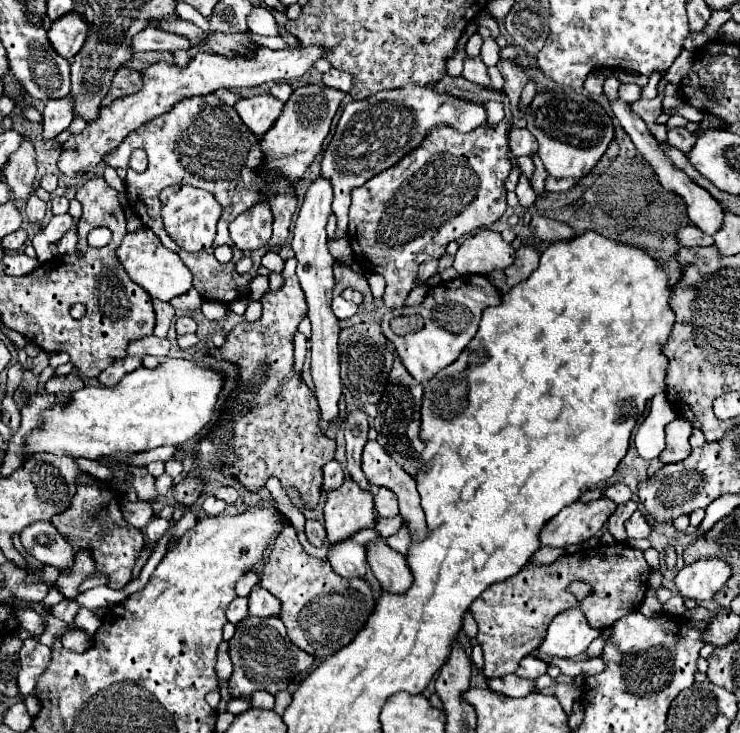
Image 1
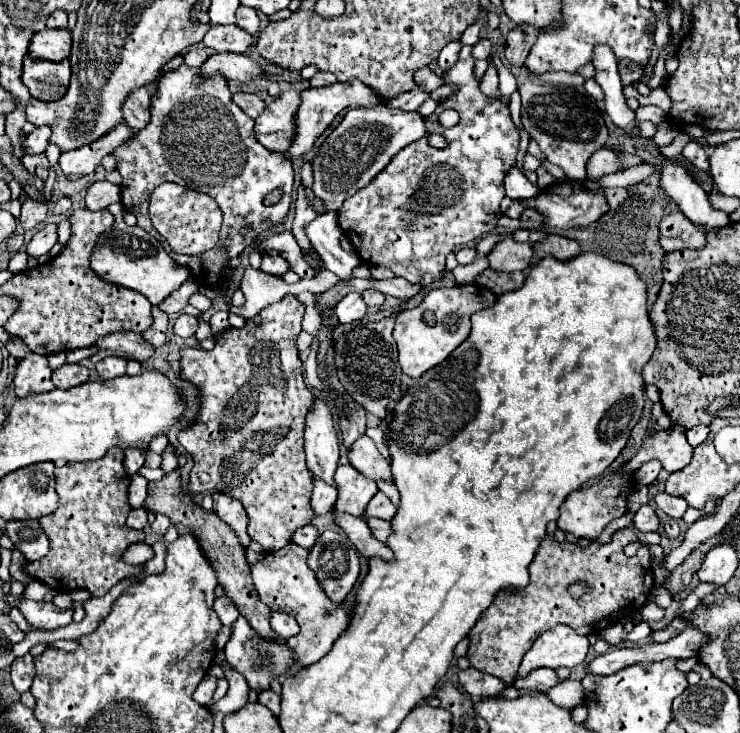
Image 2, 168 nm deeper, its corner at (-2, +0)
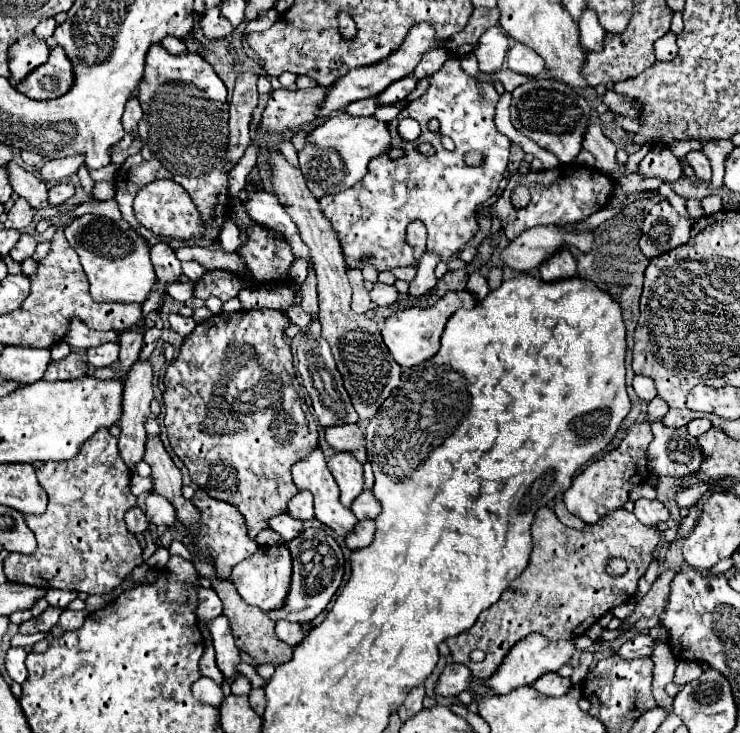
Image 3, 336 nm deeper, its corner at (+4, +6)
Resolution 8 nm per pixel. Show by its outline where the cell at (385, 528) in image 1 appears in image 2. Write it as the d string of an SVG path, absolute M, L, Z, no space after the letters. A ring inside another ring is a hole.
M367 519L367 525L369 525L371 533L379 541L387 541L387 537L391 535L391 523L389 521L383 521L383 519Z

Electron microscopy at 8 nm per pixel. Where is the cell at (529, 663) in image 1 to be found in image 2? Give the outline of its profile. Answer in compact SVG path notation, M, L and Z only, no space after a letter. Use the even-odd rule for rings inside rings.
M539 667L539 669L531 671L527 677L519 677L513 685L521 691L525 691L525 689L529 689L529 691L547 691L557 683L559 683L559 677L555 675L553 669Z

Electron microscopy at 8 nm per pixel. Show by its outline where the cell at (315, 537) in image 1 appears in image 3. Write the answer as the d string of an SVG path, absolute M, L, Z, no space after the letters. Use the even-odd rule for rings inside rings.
M283 513L283 515L277 515L277 517L269 519L269 529L277 531L283 537L283 541L287 543L287 541L295 539L303 531L303 523L299 519L289 517L287 513Z

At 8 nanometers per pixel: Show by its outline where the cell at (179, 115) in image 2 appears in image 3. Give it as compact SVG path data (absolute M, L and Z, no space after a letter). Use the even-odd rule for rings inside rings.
M157 43L149 47L145 73L135 95L141 101L143 109L143 117L139 121L139 137L143 141L143 149L137 155L131 155L117 173L115 199L119 203L123 219L139 235L143 235L149 245L161 241L161 237L157 237L149 229L133 223L133 199L137 191L143 189L143 185L157 179L173 179L187 189L193 205L197 205L197 211L201 213L201 221L205 221L205 237L195 241L199 241L201 245L215 241L219 235L221 219L231 213L231 197L227 193L229 171L225 171L229 105L223 81L199 53L169 55L169 51L161 43ZM165 151L173 151L169 155L171 159L165 157Z

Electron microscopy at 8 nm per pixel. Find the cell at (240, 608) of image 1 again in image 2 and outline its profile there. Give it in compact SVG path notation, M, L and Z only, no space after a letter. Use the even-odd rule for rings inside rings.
M229 597L215 599L215 613L219 615L219 619L225 627L231 627L239 617L239 609L235 607L235 603Z

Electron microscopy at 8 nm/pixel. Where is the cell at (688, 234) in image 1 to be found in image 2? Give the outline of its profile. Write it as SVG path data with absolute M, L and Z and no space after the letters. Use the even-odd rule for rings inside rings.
M681 211L663 217L659 229L661 229L659 243L665 251L703 249L707 243L705 233L699 227L695 227Z

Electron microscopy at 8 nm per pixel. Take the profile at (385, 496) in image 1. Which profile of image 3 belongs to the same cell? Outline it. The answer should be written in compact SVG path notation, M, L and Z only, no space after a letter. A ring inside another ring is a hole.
M363 491L353 503L351 503L351 511L355 513L355 517L359 521L363 519L375 519L381 513L381 505L375 501L371 491Z

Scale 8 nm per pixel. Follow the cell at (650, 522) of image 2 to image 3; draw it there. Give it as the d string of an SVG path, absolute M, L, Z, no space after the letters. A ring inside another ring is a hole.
M639 499L639 501L635 501L635 511L633 513L645 525L657 525L657 523L669 519L669 511L661 501Z

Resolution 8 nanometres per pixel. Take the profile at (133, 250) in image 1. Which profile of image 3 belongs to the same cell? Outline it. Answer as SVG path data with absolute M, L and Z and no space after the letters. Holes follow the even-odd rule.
M83 215L67 225L65 239L81 259L89 279L91 297L97 303L143 303L155 283L155 271L149 259L149 245L123 219L111 221L101 215Z

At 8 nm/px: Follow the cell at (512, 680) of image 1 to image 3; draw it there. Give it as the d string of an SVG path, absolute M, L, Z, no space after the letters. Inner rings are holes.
M453 662L451 665L446 665L445 671L441 673L441 677L435 685L435 693L443 695L443 697L455 697L457 693L467 689L469 679L471 679L469 669L465 665Z

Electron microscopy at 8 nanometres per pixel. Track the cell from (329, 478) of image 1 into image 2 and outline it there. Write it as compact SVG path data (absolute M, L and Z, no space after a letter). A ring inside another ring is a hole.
M315 479L315 489L313 489L313 497L311 497L311 505L315 515L323 515L327 511L331 511L335 507L337 501L337 489L329 483L323 483L323 479Z

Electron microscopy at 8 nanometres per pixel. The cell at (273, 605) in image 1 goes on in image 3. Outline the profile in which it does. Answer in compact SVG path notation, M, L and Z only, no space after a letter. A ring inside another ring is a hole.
M277 621L275 633L277 633L277 637L279 637L281 641L289 643L291 647L297 647L297 645L301 643L303 635L305 635L299 623L289 623L289 621Z

